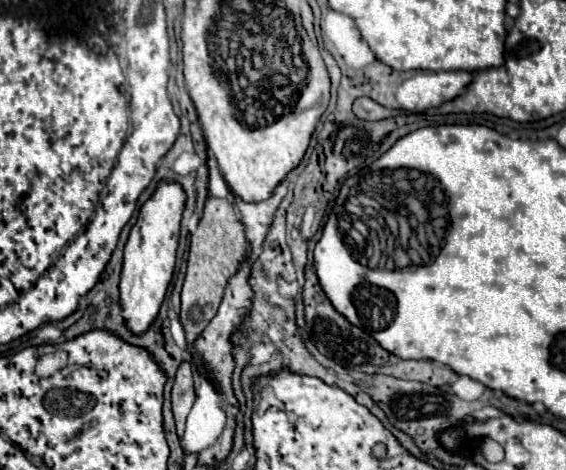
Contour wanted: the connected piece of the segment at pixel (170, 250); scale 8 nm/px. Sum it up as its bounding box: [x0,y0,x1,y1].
[120,181,186,335]

